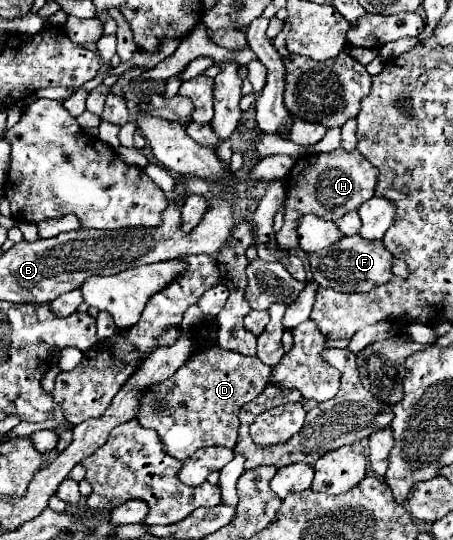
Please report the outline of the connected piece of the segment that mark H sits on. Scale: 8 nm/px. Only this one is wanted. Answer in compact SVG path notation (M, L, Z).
M342 148L326 154L308 154L298 158L296 166L286 176L286 202L284 202L284 226L276 232L276 242L282 250L296 250L298 224L304 214L314 214L324 220L338 220L350 210L358 210L366 200L374 196L378 170L364 160L358 150L346 152Z

